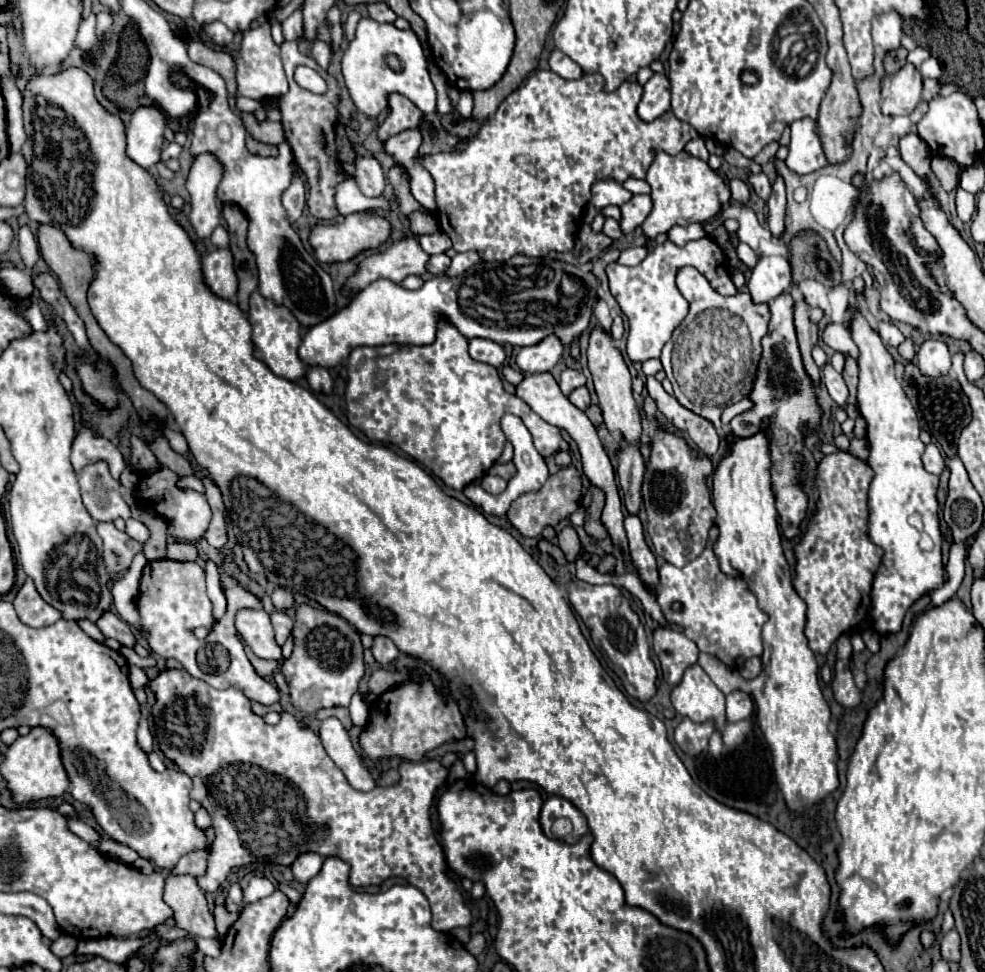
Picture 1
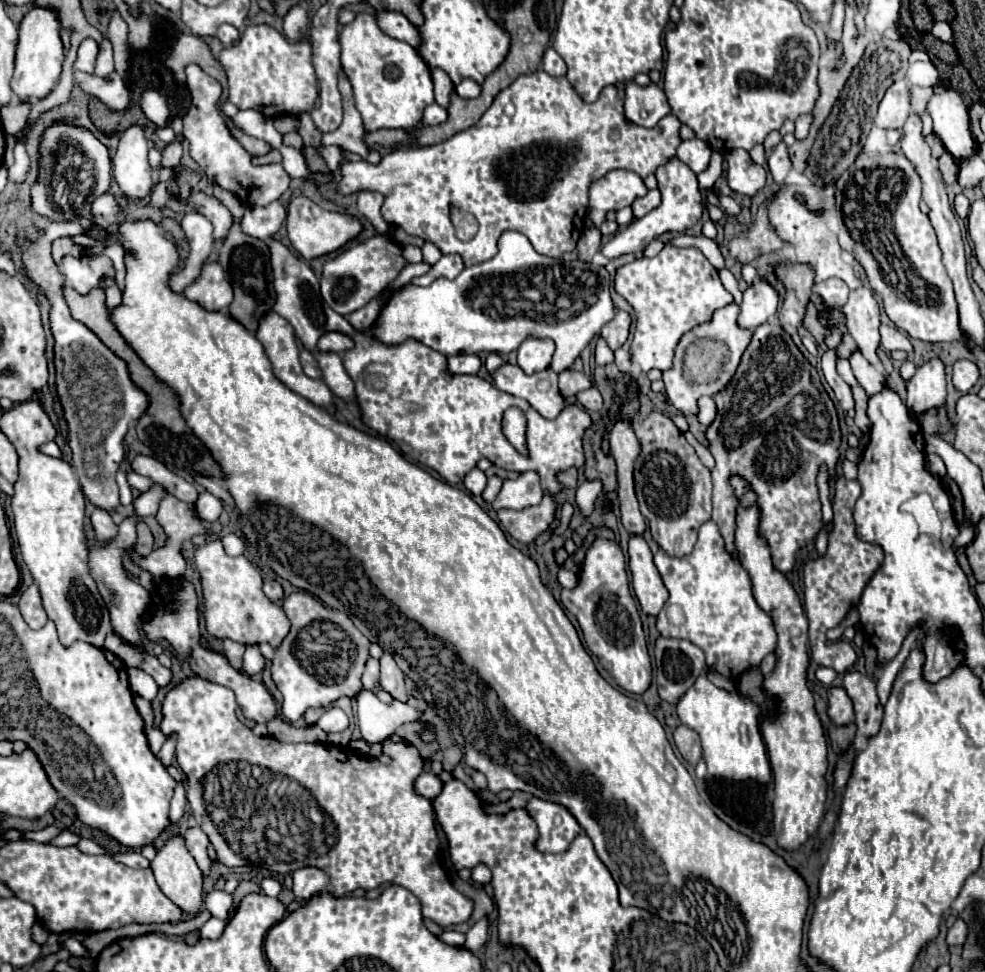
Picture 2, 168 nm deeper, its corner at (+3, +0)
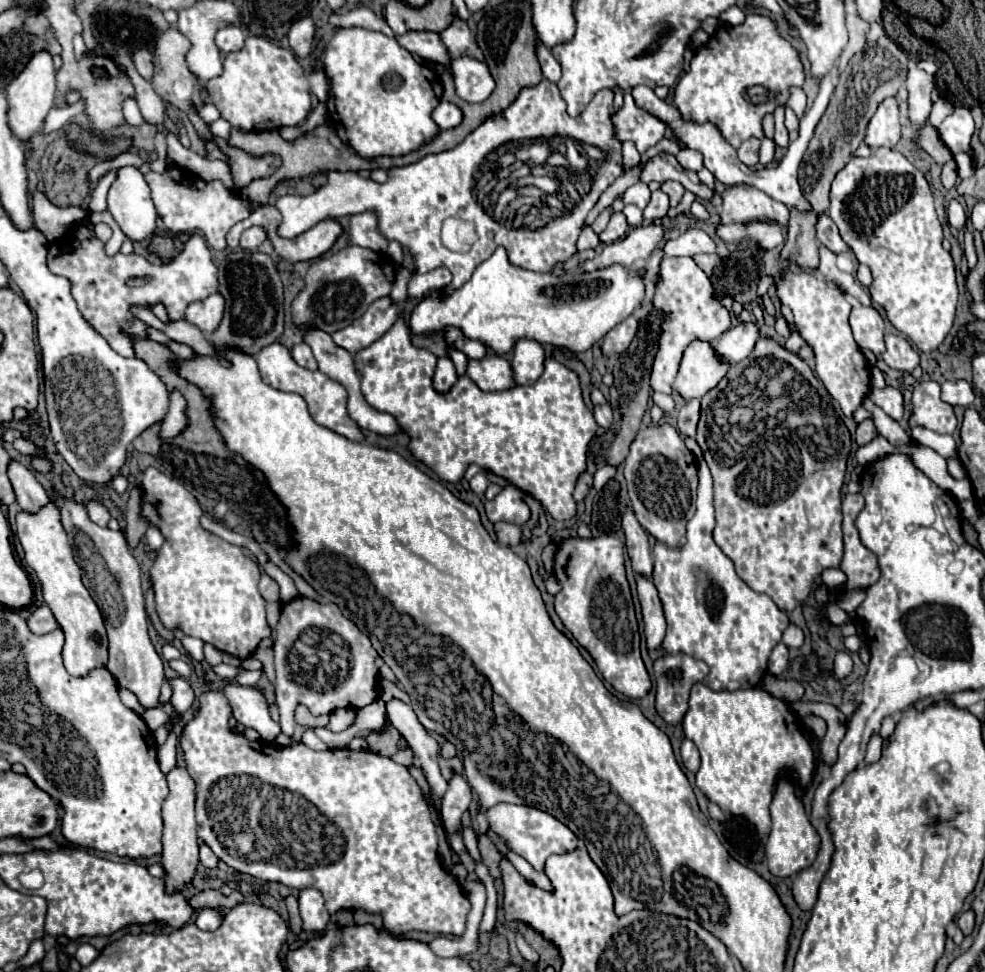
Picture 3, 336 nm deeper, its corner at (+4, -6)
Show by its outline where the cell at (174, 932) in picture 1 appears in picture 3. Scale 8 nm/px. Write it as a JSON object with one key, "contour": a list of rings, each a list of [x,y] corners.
{"contour":[[[203,908],[203,910],[197,914],[195,924],[197,924],[201,930],[205,930],[205,932],[213,932],[213,930],[217,930],[217,928],[221,926],[221,918],[219,918],[219,914],[217,914],[213,908]]]}

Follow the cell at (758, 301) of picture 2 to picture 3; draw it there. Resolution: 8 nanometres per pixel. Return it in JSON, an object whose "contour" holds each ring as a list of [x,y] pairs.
{"contour":[[[739,322],[723,332],[715,344],[717,352],[729,364],[741,362],[753,350],[753,344],[759,338],[759,324],[757,322]]]}

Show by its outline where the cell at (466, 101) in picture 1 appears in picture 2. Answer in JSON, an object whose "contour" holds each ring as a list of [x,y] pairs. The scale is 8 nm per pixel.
{"contour":[[[470,78],[462,80],[462,82],[456,86],[456,92],[458,92],[460,98],[476,98],[476,96],[480,94],[480,90],[482,90],[480,84],[474,82],[474,80],[470,80]]]}

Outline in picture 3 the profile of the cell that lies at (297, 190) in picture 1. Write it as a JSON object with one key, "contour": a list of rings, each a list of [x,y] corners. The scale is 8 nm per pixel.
{"contour":[[[251,226],[249,230],[243,232],[239,246],[243,250],[257,250],[259,244],[263,244],[265,240],[267,240],[267,232],[261,226]]]}

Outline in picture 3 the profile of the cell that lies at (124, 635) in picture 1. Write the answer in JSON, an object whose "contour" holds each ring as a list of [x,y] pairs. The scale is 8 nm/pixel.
{"contour":[[[179,676],[177,678],[167,678],[167,680],[169,680],[171,690],[173,690],[173,694],[171,694],[171,706],[173,706],[173,716],[175,716],[175,714],[185,712],[193,704],[195,696],[193,696],[193,690],[191,690],[187,680],[183,680]]]}

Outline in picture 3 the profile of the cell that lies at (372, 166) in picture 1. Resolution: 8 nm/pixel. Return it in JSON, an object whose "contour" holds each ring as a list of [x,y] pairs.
{"contour":[[[371,210],[351,216],[349,236],[351,236],[351,244],[371,248],[375,252],[385,252],[389,246],[389,240],[379,232],[377,216]]]}

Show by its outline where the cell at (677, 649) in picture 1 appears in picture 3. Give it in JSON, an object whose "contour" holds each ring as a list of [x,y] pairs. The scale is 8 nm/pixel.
{"contour":[[[677,652],[659,656],[653,670],[657,684],[655,708],[665,722],[677,724],[687,712],[691,686],[707,676],[709,666],[685,652]]]}

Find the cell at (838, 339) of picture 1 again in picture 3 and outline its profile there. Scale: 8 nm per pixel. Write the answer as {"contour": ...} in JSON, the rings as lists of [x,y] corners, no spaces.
{"contour":[[[887,386],[887,388],[871,388],[869,390],[869,398],[883,408],[885,414],[889,414],[895,420],[903,418],[903,396],[897,388]]]}

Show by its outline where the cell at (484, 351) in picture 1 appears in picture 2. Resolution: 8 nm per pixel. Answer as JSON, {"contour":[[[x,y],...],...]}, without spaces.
{"contour":[[[460,354],[448,358],[450,374],[476,374],[480,368],[480,358],[476,354]]]}

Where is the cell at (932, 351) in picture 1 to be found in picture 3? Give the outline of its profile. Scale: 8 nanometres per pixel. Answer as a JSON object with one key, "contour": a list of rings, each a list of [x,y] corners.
{"contour":[[[933,380],[917,382],[913,386],[913,418],[909,426],[925,426],[939,434],[953,434],[957,418],[953,408],[941,400],[941,386]]]}

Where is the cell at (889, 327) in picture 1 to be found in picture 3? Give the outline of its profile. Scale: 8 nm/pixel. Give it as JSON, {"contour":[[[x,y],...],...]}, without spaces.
{"contour":[[[885,334],[885,346],[887,350],[881,354],[881,358],[885,360],[887,366],[903,372],[911,372],[919,364],[917,350],[903,336]]]}

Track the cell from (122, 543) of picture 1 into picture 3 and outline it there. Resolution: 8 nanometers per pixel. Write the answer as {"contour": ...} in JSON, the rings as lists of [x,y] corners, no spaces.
{"contour":[[[89,502],[87,504],[87,512],[89,512],[89,518],[97,524],[97,526],[107,526],[109,524],[109,512],[107,512],[107,508],[103,506],[103,504],[99,504],[99,502]]]}

